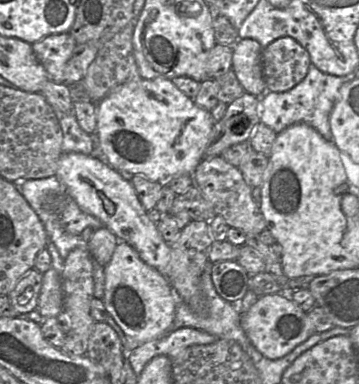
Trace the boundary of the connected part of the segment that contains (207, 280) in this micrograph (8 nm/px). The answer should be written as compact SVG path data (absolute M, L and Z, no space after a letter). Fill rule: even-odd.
M207 261L201 274L201 289L207 300L207 315L197 315L187 304L179 301L170 332L191 327L216 335L219 339L234 340L246 352L247 345L252 343L240 324L242 300L232 303L218 295L211 277L212 264L211 261Z

